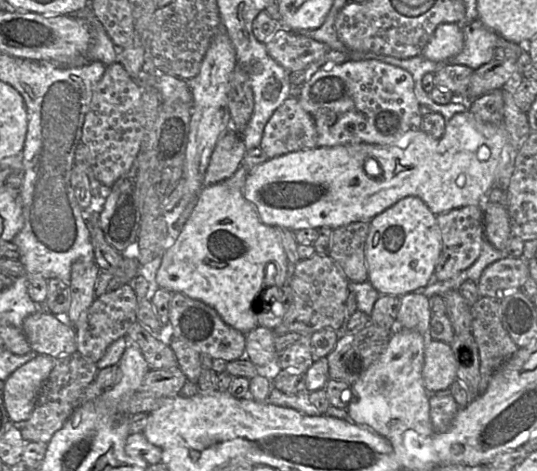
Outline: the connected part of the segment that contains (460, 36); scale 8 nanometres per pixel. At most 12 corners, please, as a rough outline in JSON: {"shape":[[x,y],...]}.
{"shape":[[439,24],[423,48],[428,60],[447,61],[461,52],[461,24]]}

